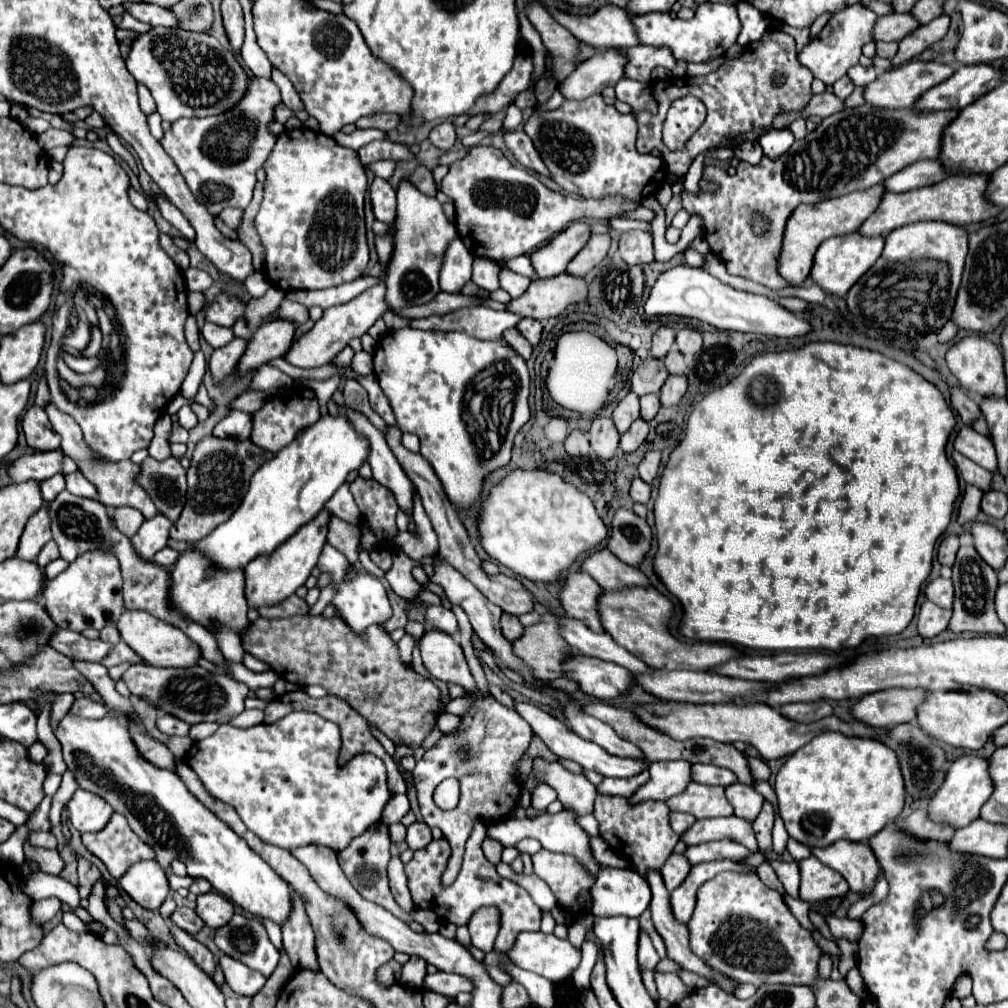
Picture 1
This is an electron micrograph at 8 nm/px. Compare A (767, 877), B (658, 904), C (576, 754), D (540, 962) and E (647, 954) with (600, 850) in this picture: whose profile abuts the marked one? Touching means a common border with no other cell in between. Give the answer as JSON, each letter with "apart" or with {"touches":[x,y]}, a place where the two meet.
{"A":"apart","B":"apart","C":"apart","D":"apart","E":"apart"}

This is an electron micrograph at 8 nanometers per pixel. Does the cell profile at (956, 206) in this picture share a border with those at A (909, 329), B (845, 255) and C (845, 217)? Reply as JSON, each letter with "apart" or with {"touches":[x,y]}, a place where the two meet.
{"A":{"touches":[926,220]},"B":{"touches":[869,235]},"C":{"touches":[872,213]}}

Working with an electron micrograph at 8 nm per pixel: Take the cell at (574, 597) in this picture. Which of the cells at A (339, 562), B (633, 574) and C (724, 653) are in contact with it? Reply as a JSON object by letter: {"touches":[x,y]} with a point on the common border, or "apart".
{"A":"apart","B":{"touches":[592,579]},"C":{"touches":[598,612]}}

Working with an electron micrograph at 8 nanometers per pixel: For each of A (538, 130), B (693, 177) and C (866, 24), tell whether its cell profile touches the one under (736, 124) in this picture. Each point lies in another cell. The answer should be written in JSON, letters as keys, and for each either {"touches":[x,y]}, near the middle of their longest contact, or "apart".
{"A":{"touches":[636,137]},"B":{"touches":[691,163]},"C":{"touches":[804,66]}}

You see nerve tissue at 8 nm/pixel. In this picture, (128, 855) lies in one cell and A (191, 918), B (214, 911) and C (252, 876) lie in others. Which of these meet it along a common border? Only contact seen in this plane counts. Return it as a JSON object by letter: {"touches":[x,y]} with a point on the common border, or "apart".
{"A":"apart","B":"apart","C":{"touches":[136,833]}}

